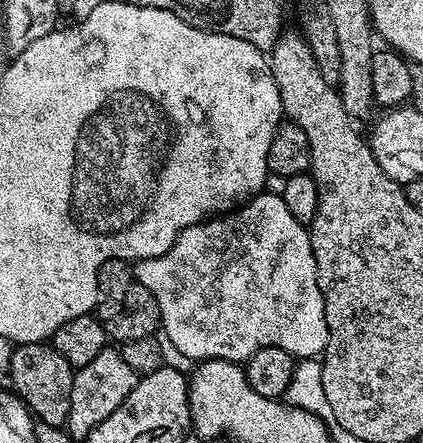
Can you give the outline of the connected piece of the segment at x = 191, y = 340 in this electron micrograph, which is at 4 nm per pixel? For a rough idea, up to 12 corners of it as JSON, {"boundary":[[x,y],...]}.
{"boundary":[[261,193],[135,264],[191,361],[324,354],[309,228]]}

